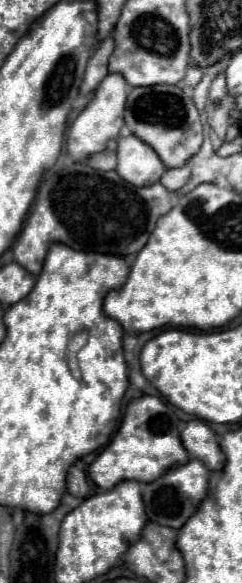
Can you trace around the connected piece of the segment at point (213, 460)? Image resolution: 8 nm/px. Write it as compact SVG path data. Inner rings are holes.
M199 419L189 421L181 431L181 441L191 459L199 459L207 465L207 469L217 471L223 469L225 455L219 449L215 431L207 424Z

